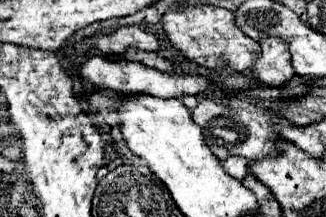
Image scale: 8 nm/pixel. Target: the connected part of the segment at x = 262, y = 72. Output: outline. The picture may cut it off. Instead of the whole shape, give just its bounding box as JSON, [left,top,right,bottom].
[252,38,296,86]

